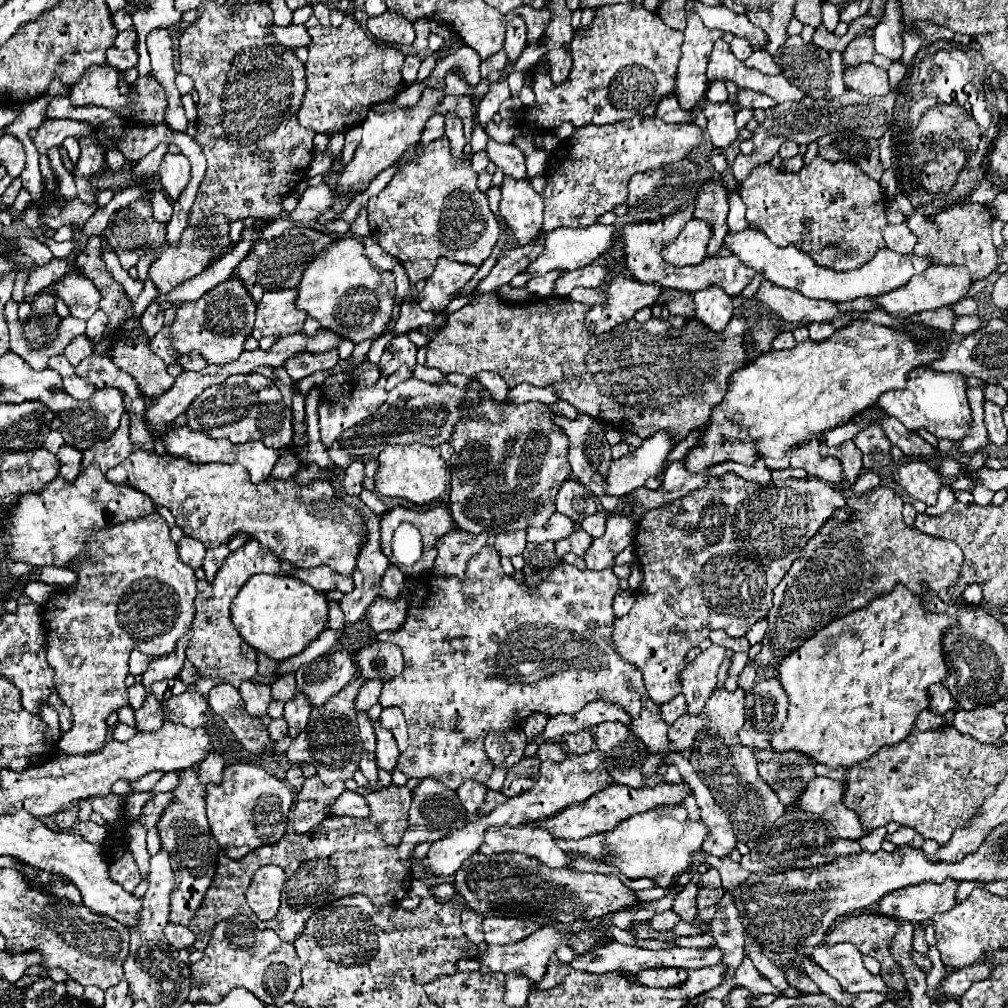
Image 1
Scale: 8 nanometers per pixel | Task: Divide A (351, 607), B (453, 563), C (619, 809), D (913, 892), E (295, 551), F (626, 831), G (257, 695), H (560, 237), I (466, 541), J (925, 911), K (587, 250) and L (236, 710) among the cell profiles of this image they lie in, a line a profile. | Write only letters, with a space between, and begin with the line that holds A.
A
B I
C
D J
E
F
G
H K
L

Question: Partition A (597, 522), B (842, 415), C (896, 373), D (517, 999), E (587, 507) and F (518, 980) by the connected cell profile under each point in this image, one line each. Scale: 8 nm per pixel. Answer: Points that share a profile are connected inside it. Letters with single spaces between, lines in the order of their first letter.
A
B C
D F
E

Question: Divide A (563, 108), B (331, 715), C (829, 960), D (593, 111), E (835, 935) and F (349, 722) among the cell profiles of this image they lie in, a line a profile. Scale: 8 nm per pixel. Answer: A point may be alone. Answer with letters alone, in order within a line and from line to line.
A D
B F
C
E

